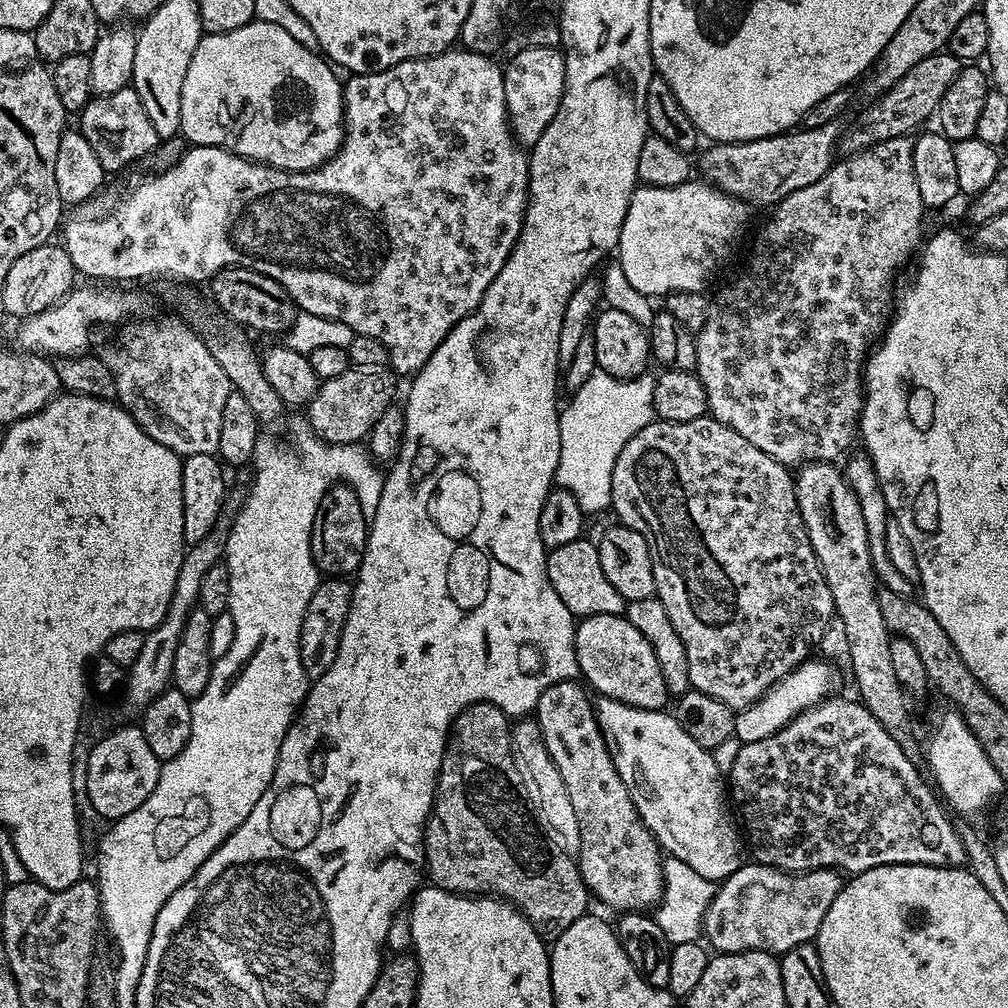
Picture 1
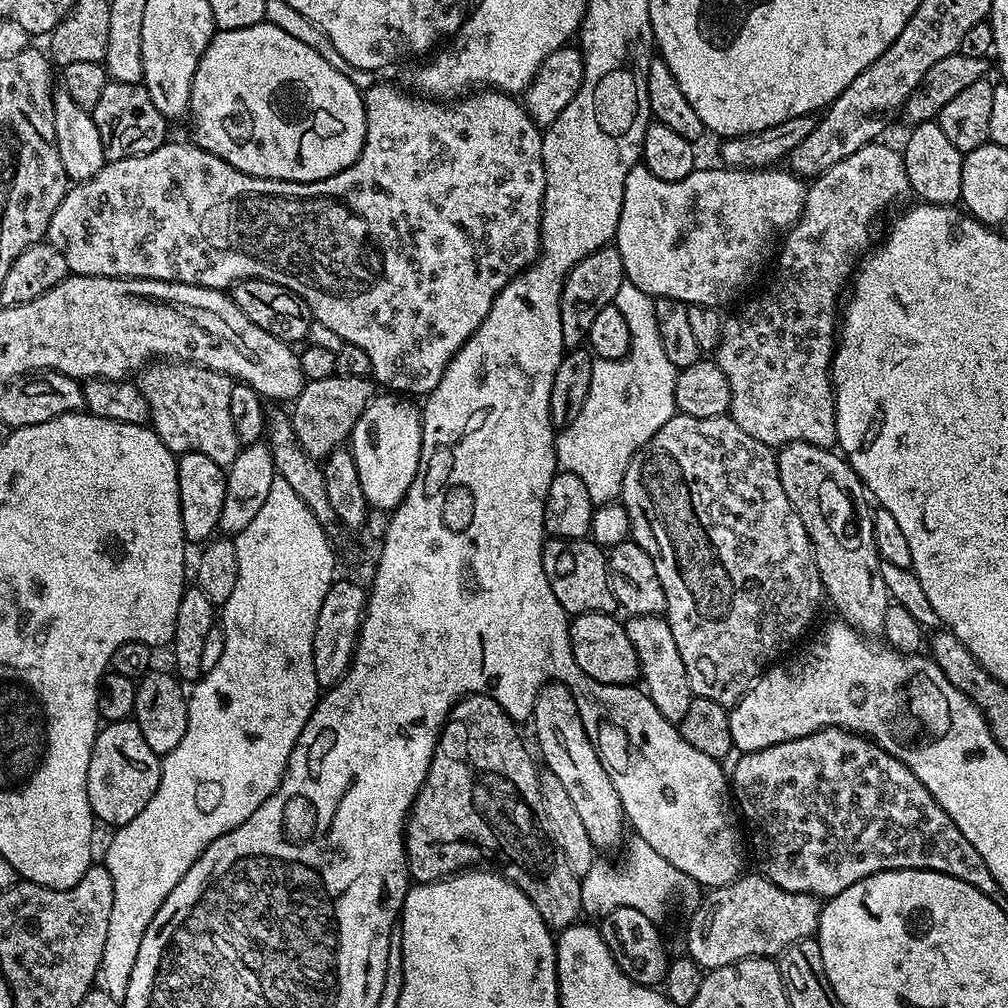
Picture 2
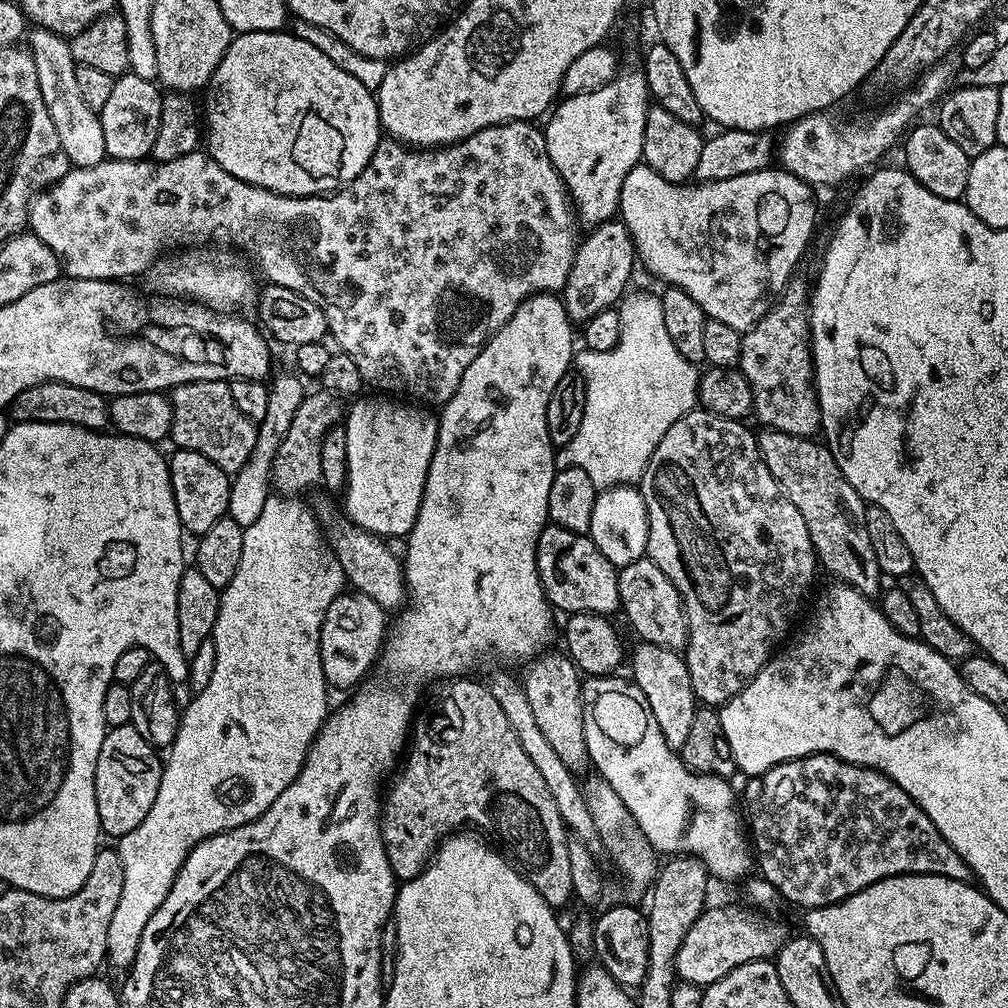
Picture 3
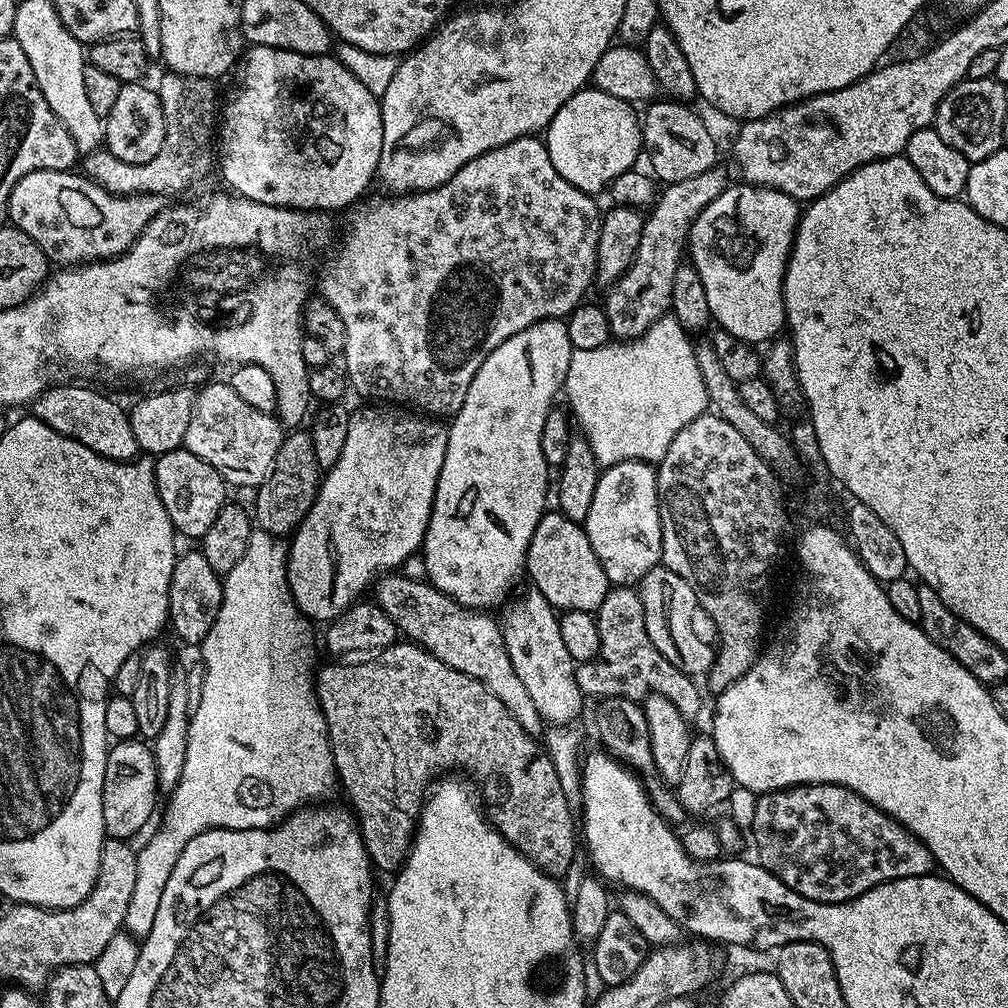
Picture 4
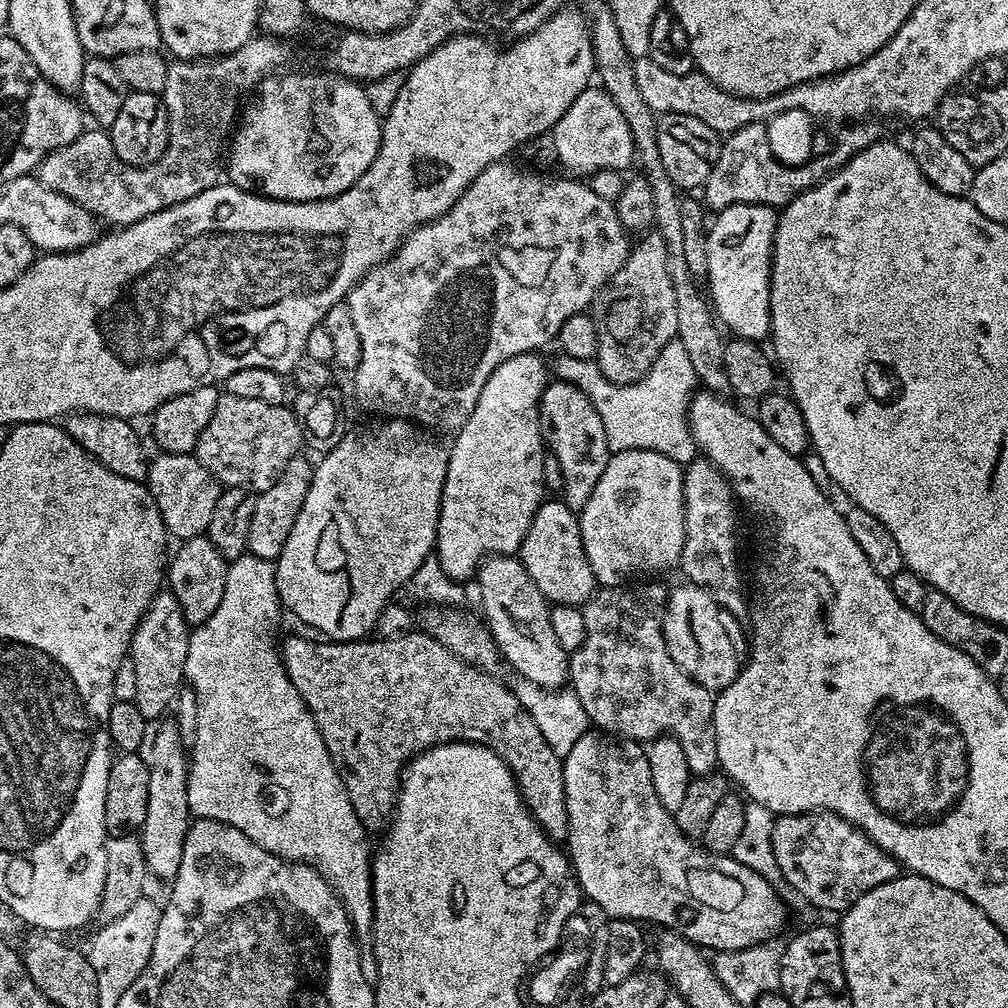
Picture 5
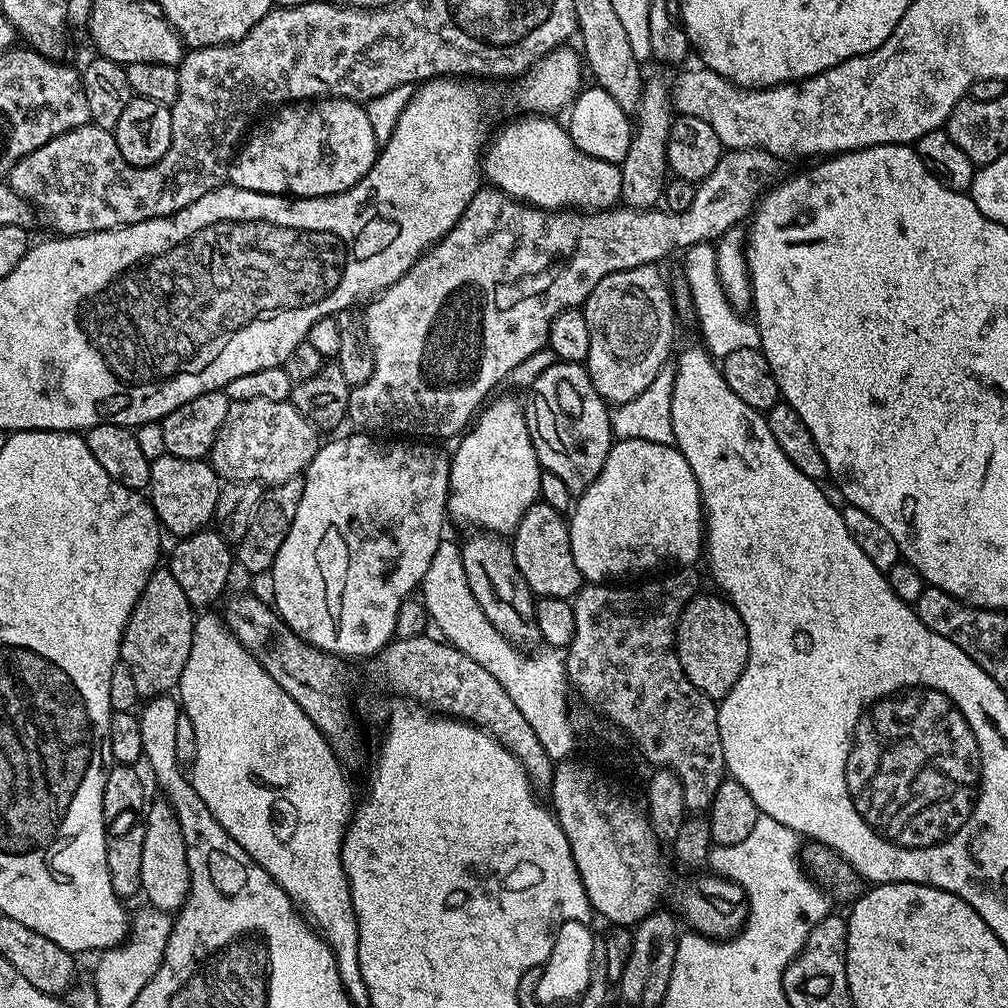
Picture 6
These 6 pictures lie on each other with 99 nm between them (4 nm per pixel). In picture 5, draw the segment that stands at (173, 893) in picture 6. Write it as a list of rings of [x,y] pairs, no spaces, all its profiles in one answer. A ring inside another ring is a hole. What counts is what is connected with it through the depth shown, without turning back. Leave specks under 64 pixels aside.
[[[163,719],[158,725],[158,730],[151,735],[146,759],[148,761],[149,793],[147,794],[146,821],[141,824],[140,837],[143,846],[144,857],[146,858],[149,873],[153,877],[175,879],[178,866],[181,865],[182,847],[185,845],[185,836],[191,824],[192,815],[189,806],[188,790],[188,766],[190,763],[186,745],[181,741],[181,734],[175,719]]]

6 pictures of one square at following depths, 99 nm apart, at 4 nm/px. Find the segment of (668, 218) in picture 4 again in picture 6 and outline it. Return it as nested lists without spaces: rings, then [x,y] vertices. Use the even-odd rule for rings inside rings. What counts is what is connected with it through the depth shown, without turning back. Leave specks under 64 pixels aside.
[[[643,264],[610,274],[602,278],[598,286],[594,286],[594,290],[590,290],[583,302],[586,326],[590,326],[590,354],[586,367],[594,382],[594,390],[598,390],[604,403],[609,406],[619,406],[638,398],[638,394],[642,394],[642,390],[646,390],[646,386],[650,386],[654,378],[658,378],[673,355],[672,339],[676,336],[678,317],[673,308],[669,281],[666,278],[664,281],[660,270],[655,264]]]

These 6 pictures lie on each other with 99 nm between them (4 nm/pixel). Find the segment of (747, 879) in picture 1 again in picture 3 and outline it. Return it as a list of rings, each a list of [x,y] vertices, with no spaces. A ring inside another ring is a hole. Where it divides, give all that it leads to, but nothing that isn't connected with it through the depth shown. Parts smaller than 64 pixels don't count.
[[[705,907],[704,913],[690,926],[690,934],[682,941],[676,955],[676,975],[685,984],[707,986],[718,982],[730,970],[751,960],[766,960],[775,957],[784,945],[786,933],[780,924],[768,920],[755,920],[742,909],[731,912],[728,908]]]

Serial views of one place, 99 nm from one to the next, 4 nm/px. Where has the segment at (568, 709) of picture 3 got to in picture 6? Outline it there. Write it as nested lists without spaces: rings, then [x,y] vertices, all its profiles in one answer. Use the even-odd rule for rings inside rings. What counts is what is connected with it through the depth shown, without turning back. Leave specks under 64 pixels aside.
[[[476,530],[471,535],[468,541],[460,544],[460,557],[462,558],[462,570],[466,570],[466,582],[470,582],[470,594],[474,594],[474,602],[482,606],[482,614],[490,618],[494,630],[498,630],[498,634],[502,634],[510,643],[517,646],[539,645],[541,638],[536,617],[538,597],[530,590],[526,578],[522,578],[522,570],[518,570],[518,562],[514,562],[511,543],[503,535],[495,532]]]

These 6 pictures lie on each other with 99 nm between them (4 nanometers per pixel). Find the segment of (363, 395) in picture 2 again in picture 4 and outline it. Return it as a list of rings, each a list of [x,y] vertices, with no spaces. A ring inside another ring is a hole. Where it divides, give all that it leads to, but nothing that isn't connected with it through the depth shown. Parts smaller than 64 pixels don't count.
[[[292,430],[285,435],[284,440],[280,443],[280,449],[278,450],[278,454],[274,458],[274,462],[272,463],[272,469],[268,472],[268,477],[264,479],[260,485],[255,489],[254,495],[256,495],[256,512],[254,508],[254,520],[258,525],[259,531],[268,532],[274,537],[284,538],[289,534],[296,531],[299,528],[300,523],[303,522],[305,514],[310,510],[310,506],[316,500],[316,491],[320,488],[320,482],[322,479],[322,470],[318,466],[318,458],[314,458],[314,442],[312,441],[312,433],[311,431],[304,430],[304,432],[296,432],[300,430]]]

